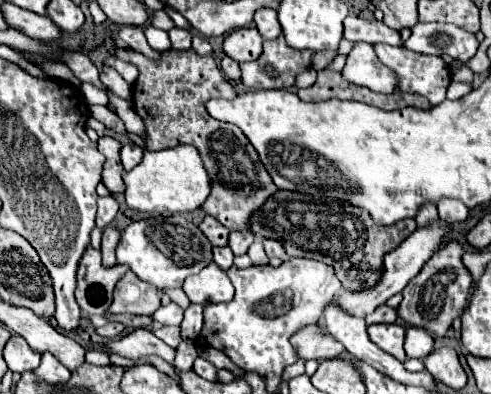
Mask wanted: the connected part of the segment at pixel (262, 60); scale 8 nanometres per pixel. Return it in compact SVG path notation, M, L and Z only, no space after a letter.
M279 36L275 40L265 40L263 42L263 54L257 60L253 60L253 62L243 62L241 64L241 72L243 72L241 82L245 86L249 86L249 88L259 88L259 90L267 90L267 88L291 88L293 82L295 82L295 76L311 66L313 52L309 52L309 64L305 62L303 54L305 52L287 46L283 36Z

